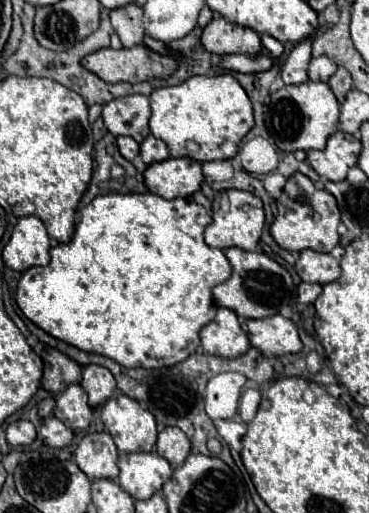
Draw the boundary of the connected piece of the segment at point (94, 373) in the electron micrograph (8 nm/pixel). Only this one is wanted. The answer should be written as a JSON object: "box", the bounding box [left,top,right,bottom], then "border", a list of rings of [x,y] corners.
{"box":[81,365,117,407],"border":[[[87,365],[87,367],[83,367],[81,387],[87,391],[91,407],[97,407],[97,405],[105,403],[113,395],[117,385],[115,385],[115,379],[113,379],[113,375],[111,375],[111,371],[107,367]]]}

